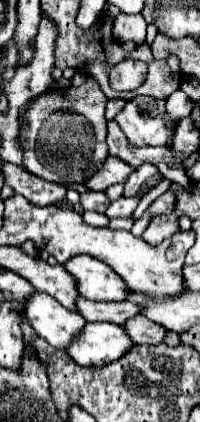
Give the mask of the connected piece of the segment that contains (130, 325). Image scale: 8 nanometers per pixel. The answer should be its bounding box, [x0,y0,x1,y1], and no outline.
[124,315,166,345]

